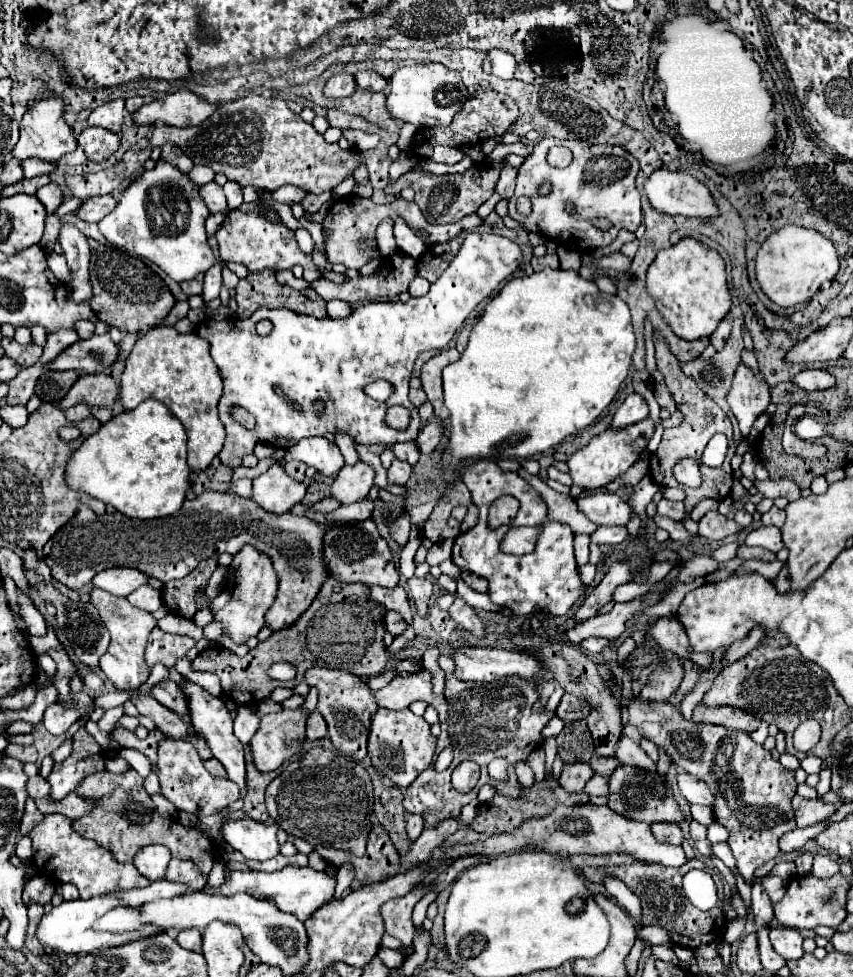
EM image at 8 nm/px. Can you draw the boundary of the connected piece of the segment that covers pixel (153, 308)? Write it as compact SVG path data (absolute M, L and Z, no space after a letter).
M90 239L90 251L90 285L94 291L90 305L98 319L110 327L118 327L122 333L146 333L148 329L158 327L176 303L160 275L154 273L142 259L94 239Z

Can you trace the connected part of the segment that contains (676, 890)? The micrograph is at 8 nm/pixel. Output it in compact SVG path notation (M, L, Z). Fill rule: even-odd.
M572 855L566 857L566 861L576 867L588 881L592 883L604 883L606 877L618 877L624 881L640 899L642 903L642 923L644 925L660 925L668 931L674 945L686 947L686 949L698 949L700 945L714 943L722 939L726 933L726 915L720 907L712 907L710 911L698 911L682 893L682 875L686 873L686 867L662 867L662 865L642 865L640 861L634 861L632 857L618 857L618 855L606 855L606 857L590 857L590 855Z

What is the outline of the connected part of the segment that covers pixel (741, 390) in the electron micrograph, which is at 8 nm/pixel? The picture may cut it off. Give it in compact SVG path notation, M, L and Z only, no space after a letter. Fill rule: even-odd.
M740 363L732 381L732 389L726 395L726 401L738 419L740 431L746 437L754 421L766 413L766 407L770 403L770 389L766 383L756 381L752 371Z

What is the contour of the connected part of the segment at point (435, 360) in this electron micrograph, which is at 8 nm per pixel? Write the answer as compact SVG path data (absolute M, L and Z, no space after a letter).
M450 347L450 349L444 349L440 355L428 359L424 365L422 365L422 373L420 373L420 383L422 383L422 389L426 391L428 395L428 401L432 403L434 407L434 417L438 421L446 421L450 413L446 413L446 407L442 403L442 369L450 363L454 363L456 359L460 357L460 353Z

